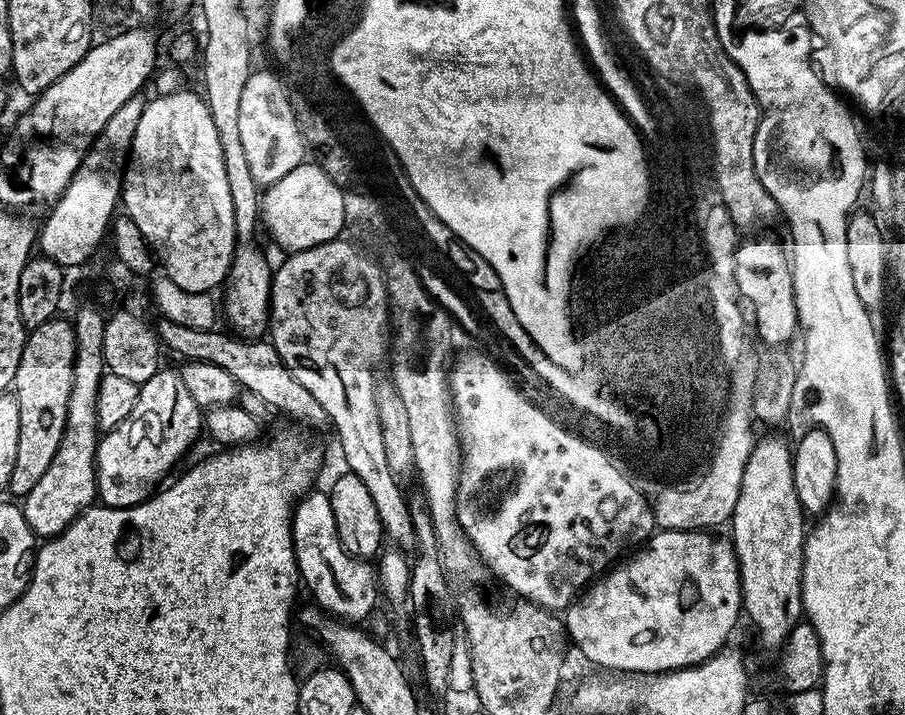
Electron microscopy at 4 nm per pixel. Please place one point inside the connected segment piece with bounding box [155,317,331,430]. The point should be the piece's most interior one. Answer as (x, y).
(255, 364)

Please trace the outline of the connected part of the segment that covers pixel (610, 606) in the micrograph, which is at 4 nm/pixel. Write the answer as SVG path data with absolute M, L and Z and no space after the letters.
M660 530L649 536L639 551L617 563L607 575L597 579L568 605L562 616L567 639L576 643L577 650L590 663L600 667L597 669L611 670L616 674L673 672L676 668L691 668L715 656L727 645L724 643L736 619L741 619L742 601L736 551L727 539L719 540L712 534L708 530Z

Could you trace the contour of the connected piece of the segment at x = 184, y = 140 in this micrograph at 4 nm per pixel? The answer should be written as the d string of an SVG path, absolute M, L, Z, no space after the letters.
M168 92L157 100L149 99L142 110L142 118L138 118L138 130L134 130L134 142L130 153L130 163L124 170L124 186L122 189L122 208L129 218L142 230L142 238L148 243L155 259L164 267L163 275L171 279L182 290L190 292L211 293L212 288L219 289L227 281L228 271L232 265L232 255L236 249L236 223L234 222L234 202L230 198L230 182L226 182L226 166L222 162L222 142L218 142L218 129L214 126L214 118L210 116L208 103L203 95L196 92Z

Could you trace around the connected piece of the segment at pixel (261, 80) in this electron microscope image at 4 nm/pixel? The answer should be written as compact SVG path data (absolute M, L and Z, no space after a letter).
M252 71L242 86L242 103L238 109L238 134L242 138L242 150L246 150L246 163L254 174L257 185L267 186L286 178L290 170L305 163L306 145L290 106L288 88L272 72Z

